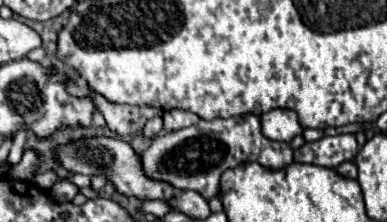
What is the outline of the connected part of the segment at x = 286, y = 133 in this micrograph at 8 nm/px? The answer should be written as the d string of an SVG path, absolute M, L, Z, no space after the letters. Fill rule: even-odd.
M292 110L264 112L260 116L260 124L262 124L264 136L268 136L270 140L290 142L294 136L302 134L302 126L298 122L298 116Z

